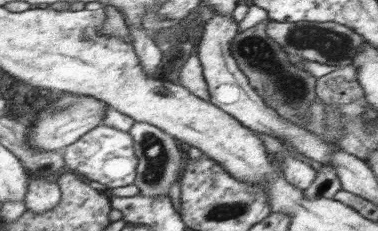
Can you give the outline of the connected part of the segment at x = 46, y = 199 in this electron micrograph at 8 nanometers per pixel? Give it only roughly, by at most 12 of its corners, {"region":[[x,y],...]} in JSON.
{"region":[[29,178],[23,201],[35,214],[53,210],[61,200],[57,183]]}

